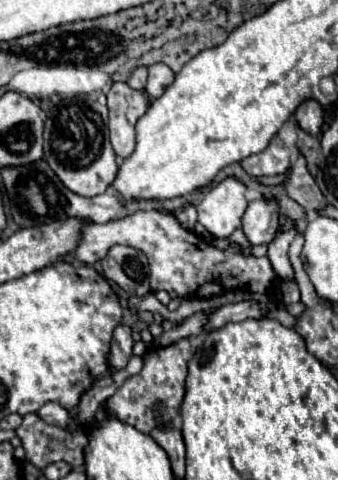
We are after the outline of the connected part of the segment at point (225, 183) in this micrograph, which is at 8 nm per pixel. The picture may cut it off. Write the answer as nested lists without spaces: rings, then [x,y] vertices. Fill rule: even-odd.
[[[234,176],[214,184],[198,202],[198,222],[216,238],[230,238],[248,206],[246,186]]]

